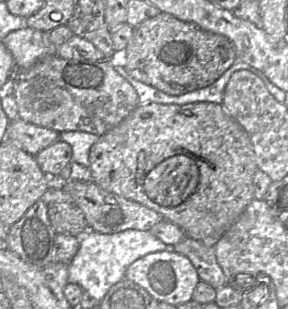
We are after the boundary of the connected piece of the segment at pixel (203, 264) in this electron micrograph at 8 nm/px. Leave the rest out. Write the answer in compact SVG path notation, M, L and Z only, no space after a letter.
M185 237L173 246L173 251L186 256L192 262L201 281L207 282L216 290L228 284L217 262L215 247L209 247L195 239Z

